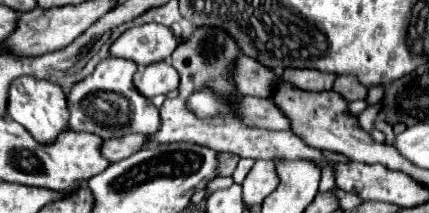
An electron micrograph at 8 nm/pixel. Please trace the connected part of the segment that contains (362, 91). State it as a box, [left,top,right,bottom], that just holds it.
[334,76,368,102]

